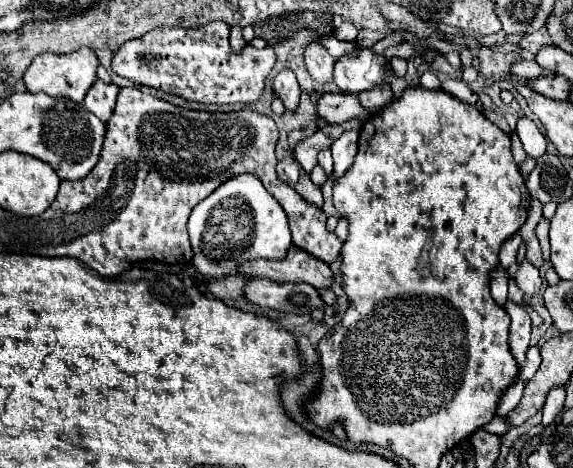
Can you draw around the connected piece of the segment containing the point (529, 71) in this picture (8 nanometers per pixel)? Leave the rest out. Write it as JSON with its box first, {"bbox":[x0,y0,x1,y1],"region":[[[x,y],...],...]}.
{"bbox":[511,59,551,77],"region":[[[519,59],[511,65],[511,73],[519,75],[519,77],[539,77],[539,75],[549,75],[551,71],[543,71],[535,61]]]}

